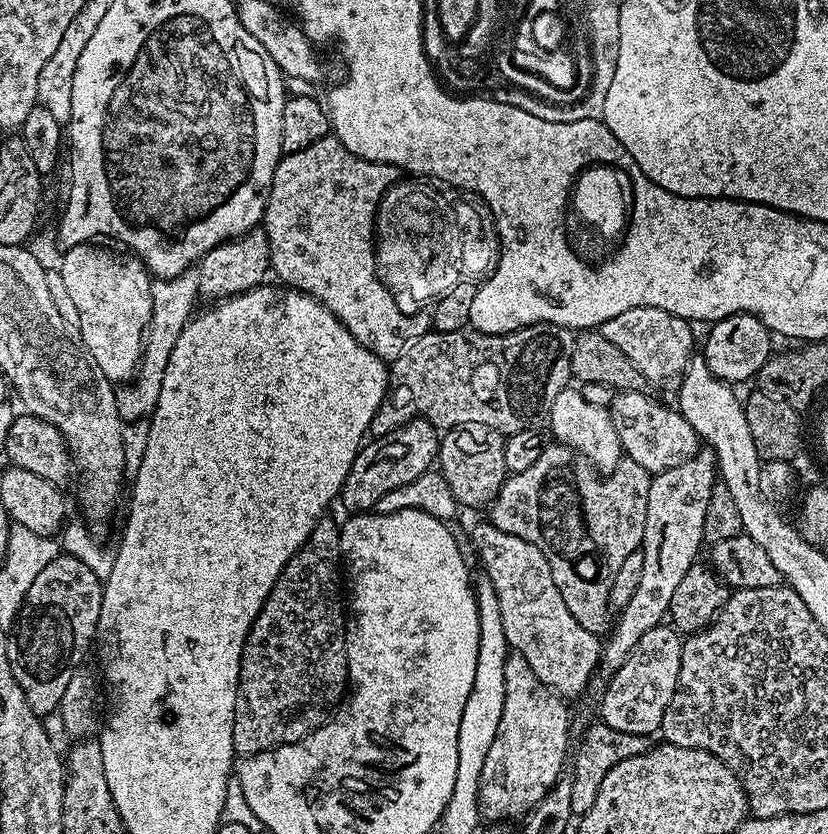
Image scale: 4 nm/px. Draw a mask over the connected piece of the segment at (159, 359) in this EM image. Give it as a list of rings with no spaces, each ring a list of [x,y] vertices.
[[[191,271],[183,272],[177,276],[167,278],[156,278],[152,282],[152,317],[148,323],[148,330],[144,342],[144,355],[138,365],[138,371],[135,373],[134,381],[136,385],[132,388],[132,401],[128,404],[128,412],[132,416],[147,417],[152,409],[156,406],[156,399],[162,390],[162,378],[166,374],[166,366],[170,362],[170,354],[174,350],[174,346],[178,342],[178,338],[182,334],[182,330],[187,326],[188,321],[194,315],[194,309],[197,307],[196,299],[201,299],[199,275],[193,274]]]

